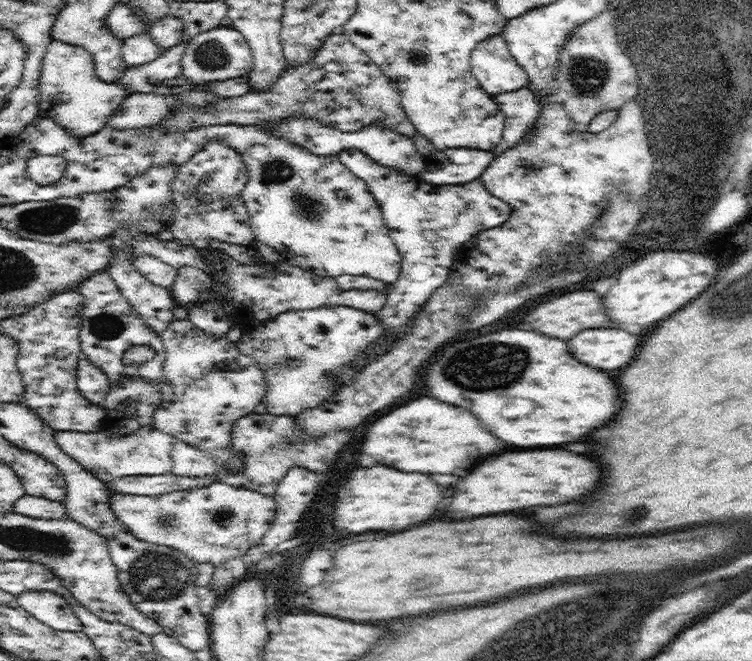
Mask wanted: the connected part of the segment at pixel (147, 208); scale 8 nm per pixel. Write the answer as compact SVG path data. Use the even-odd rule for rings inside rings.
M175 164L171 166L155 166L153 170L147 170L147 174L141 174L139 178L131 180L129 186L125 188L119 188L117 192L117 208L115 208L115 220L117 222L123 222L123 224L133 224L131 228L127 226L121 226L119 224L119 230L115 232L115 236L111 236L111 248L113 248L113 260L111 260L111 268L107 270L115 282L119 282L119 288L123 290L123 294L131 300L131 304L135 306L135 310L143 316L143 320L153 328L157 330L157 334L163 334L163 330L169 328L169 324L173 322L173 308L175 308L175 298L171 296L171 292L167 288L161 288L159 284L151 282L145 274L139 272L139 268L135 266L135 256L133 256L133 238L141 238L145 236L147 232L141 230L141 222L153 218L155 214L161 212L161 206L173 202L173 180L177 178L177 172L179 168Z

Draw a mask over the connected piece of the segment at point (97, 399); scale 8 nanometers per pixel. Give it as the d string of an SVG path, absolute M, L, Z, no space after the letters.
M83 356L79 360L79 390L99 406L103 406L107 402L107 396L111 394L109 376L95 362L91 362L89 356Z

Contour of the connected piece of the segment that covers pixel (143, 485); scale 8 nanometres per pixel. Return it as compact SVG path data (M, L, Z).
M139 476L139 478L117 478L113 482L107 482L111 490L123 492L123 494L139 494L139 496L161 496L167 492L177 490L191 490L201 488L217 482L217 476L205 476L205 478L187 478L187 476Z

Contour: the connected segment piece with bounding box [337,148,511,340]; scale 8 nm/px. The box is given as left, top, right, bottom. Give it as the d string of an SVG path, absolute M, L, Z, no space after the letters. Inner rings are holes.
M355 148L341 150L337 158L341 166L367 182L369 192L379 204L383 222L389 230L389 238L401 256L399 278L389 286L387 300L381 310L375 312L379 322L385 326L387 340L391 340L397 338L399 332L403 332L403 326L409 324L409 320L419 312L419 308L429 300L429 296L449 280L455 250L459 250L459 246L477 232L501 226L509 218L511 208L507 202L493 196L483 186L481 178L461 186L435 186L419 180L417 176L407 176L387 166L377 166L373 158ZM423 230L433 230L431 234L435 238L431 242L425 240Z

